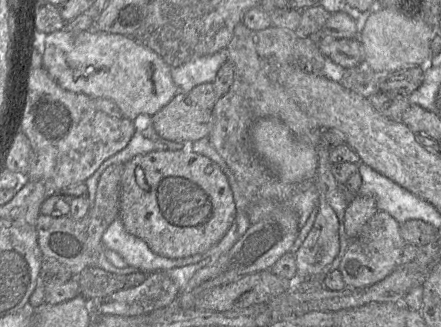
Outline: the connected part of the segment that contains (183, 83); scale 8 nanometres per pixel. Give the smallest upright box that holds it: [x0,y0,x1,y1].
[171,48,228,93]

